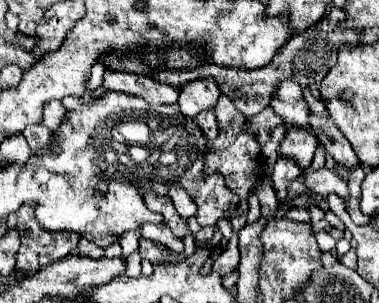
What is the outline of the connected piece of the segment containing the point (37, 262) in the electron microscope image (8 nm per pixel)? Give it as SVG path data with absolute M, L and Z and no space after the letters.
M24 204L24 208L20 208L16 215L16 229L20 234L20 252L16 264L18 270L36 274L42 266L62 260L64 256L72 256L76 252L80 234L44 229L32 212L32 204Z

